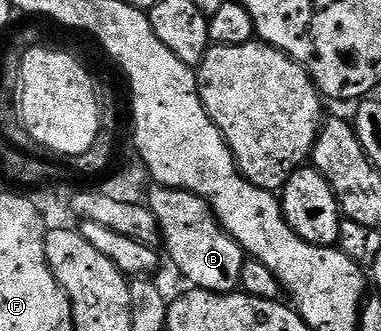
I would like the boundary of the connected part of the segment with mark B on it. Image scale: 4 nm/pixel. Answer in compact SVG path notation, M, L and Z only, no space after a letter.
M153 186L147 199L149 213L157 219L159 240L169 251L169 260L202 292L228 294L240 283L241 267L247 259L244 252L217 222L208 204L195 194L178 188Z

